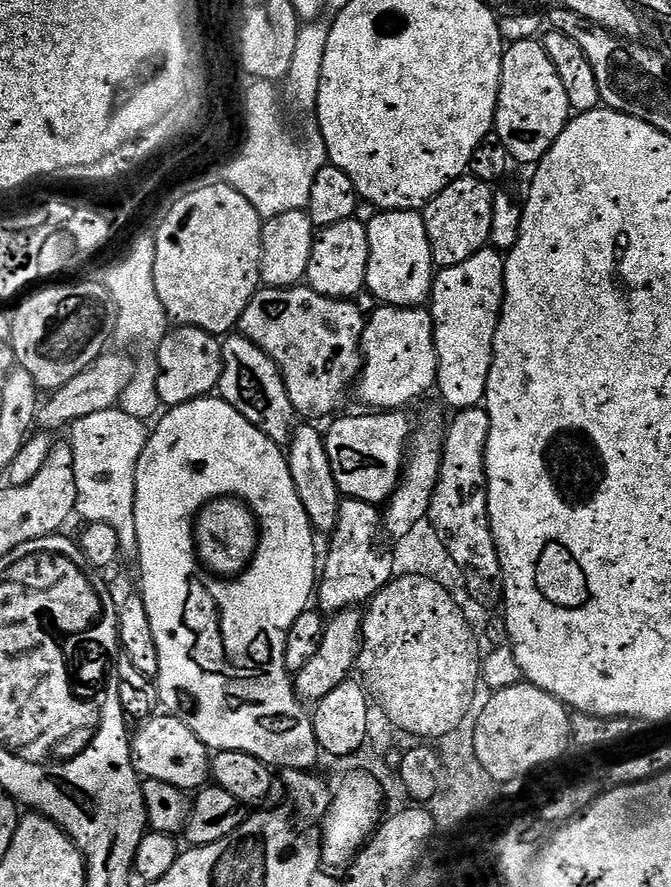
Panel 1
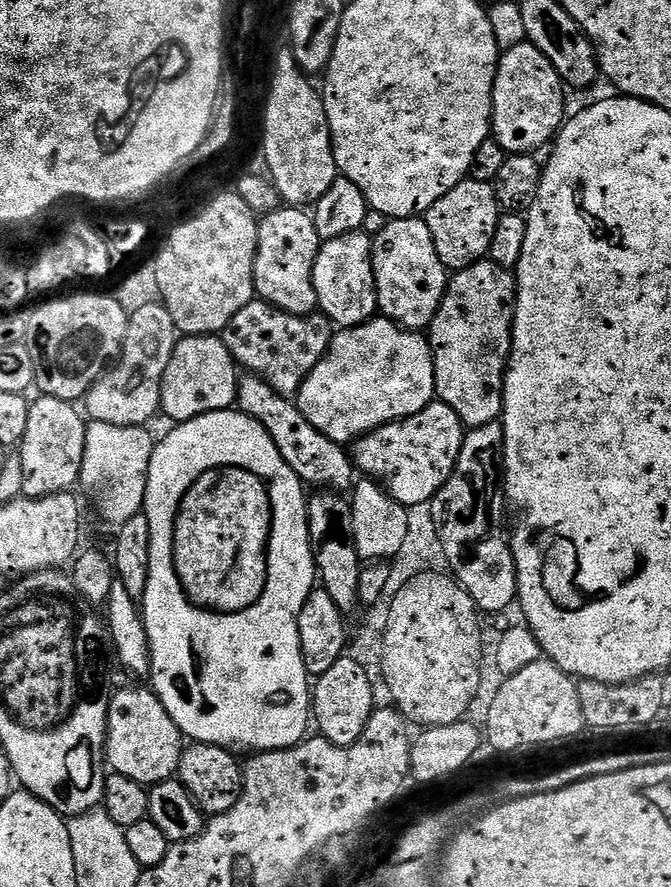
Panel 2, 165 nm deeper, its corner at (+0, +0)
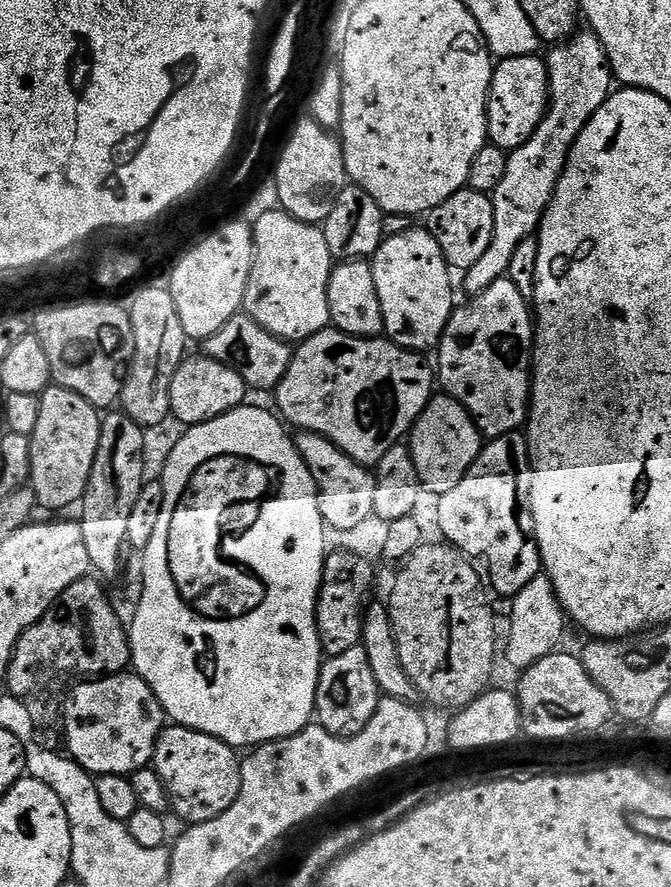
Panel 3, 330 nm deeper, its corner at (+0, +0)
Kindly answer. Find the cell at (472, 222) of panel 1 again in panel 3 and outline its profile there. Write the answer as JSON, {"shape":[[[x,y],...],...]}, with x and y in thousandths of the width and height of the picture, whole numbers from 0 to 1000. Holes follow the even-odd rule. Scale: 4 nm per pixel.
{"shape":[[[696,210],[684,212],[675,221],[665,223],[647,237],[635,241],[638,263],[659,277],[662,294],[669,303],[694,304],[724,286],[730,277],[730,268],[736,268],[736,232],[732,220],[726,216],[709,216]]]}

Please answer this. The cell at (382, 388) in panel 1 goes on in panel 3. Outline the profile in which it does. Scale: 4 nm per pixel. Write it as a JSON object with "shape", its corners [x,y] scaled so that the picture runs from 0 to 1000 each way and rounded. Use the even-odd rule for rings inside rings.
{"shape":[[[490,368],[484,370],[481,374],[468,377],[461,383],[452,384],[452,387],[437,396],[432,413],[426,417],[426,422],[420,426],[417,434],[408,439],[411,455],[417,459],[419,464],[416,464],[416,468],[422,470],[431,479],[443,478],[443,484],[483,493],[490,502],[499,503],[511,513],[520,514],[522,517],[529,519],[532,523],[557,525],[563,521],[569,521],[569,516],[575,513],[575,507],[581,507],[589,501],[598,499],[598,497],[613,488],[614,480],[618,478],[620,472],[629,468],[632,459],[638,457],[638,452],[642,451],[647,445],[647,439],[644,439],[644,433],[647,437],[647,419],[645,416],[642,419],[642,417],[632,411],[632,405],[633,402],[630,400],[611,397],[607,392],[596,392],[577,381],[523,379],[514,374],[504,374],[499,370]]]}

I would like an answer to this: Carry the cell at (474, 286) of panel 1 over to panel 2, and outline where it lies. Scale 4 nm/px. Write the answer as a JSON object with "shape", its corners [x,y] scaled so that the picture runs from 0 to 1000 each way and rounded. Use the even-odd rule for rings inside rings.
{"shape":[[[732,291],[687,302],[669,315],[668,325],[641,366],[644,405],[650,408],[650,446],[671,458],[693,484],[738,478],[751,463],[751,416],[763,395],[763,353],[769,340],[769,313]]]}

